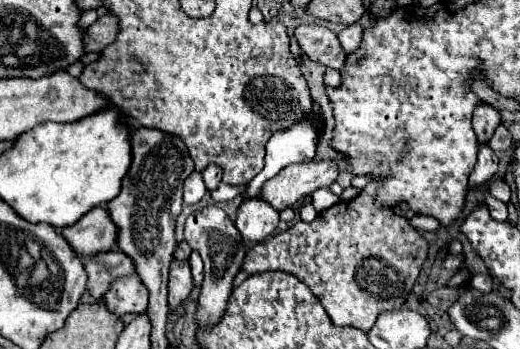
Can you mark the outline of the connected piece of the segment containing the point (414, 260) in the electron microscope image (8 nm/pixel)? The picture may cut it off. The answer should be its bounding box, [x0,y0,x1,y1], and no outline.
[240,178,428,332]

